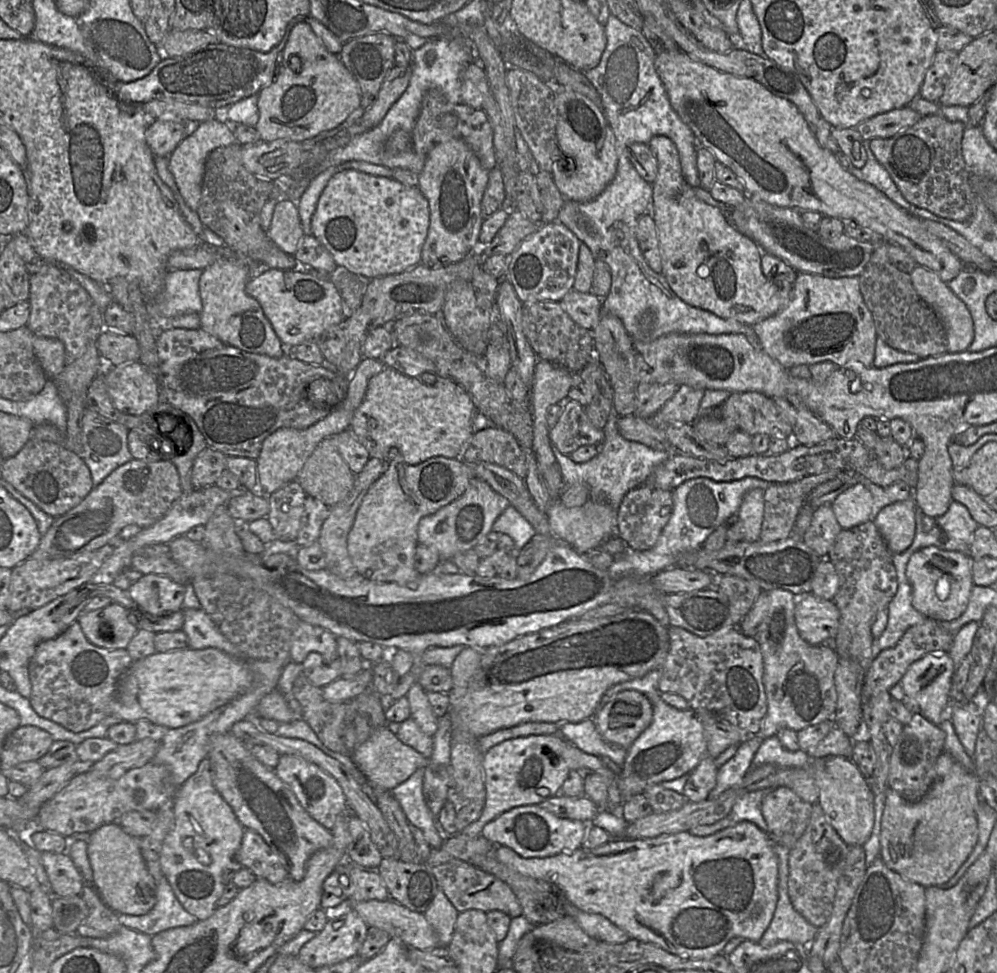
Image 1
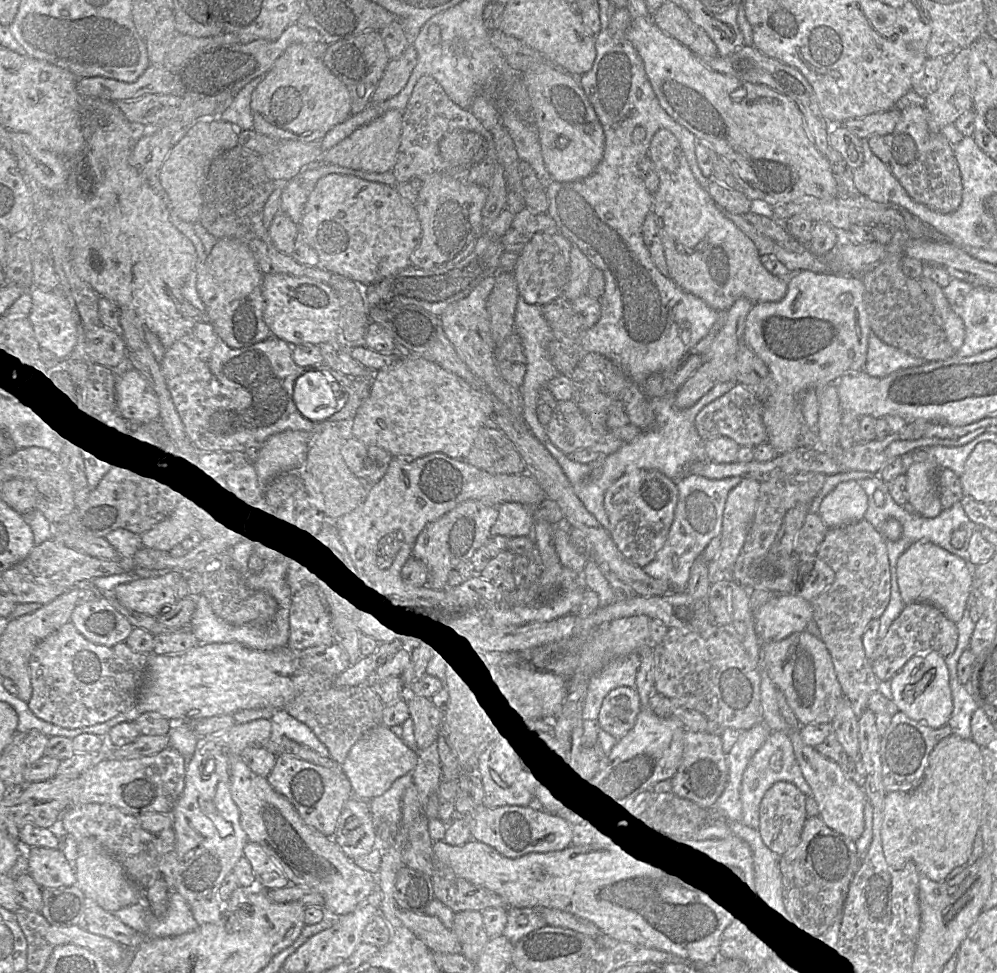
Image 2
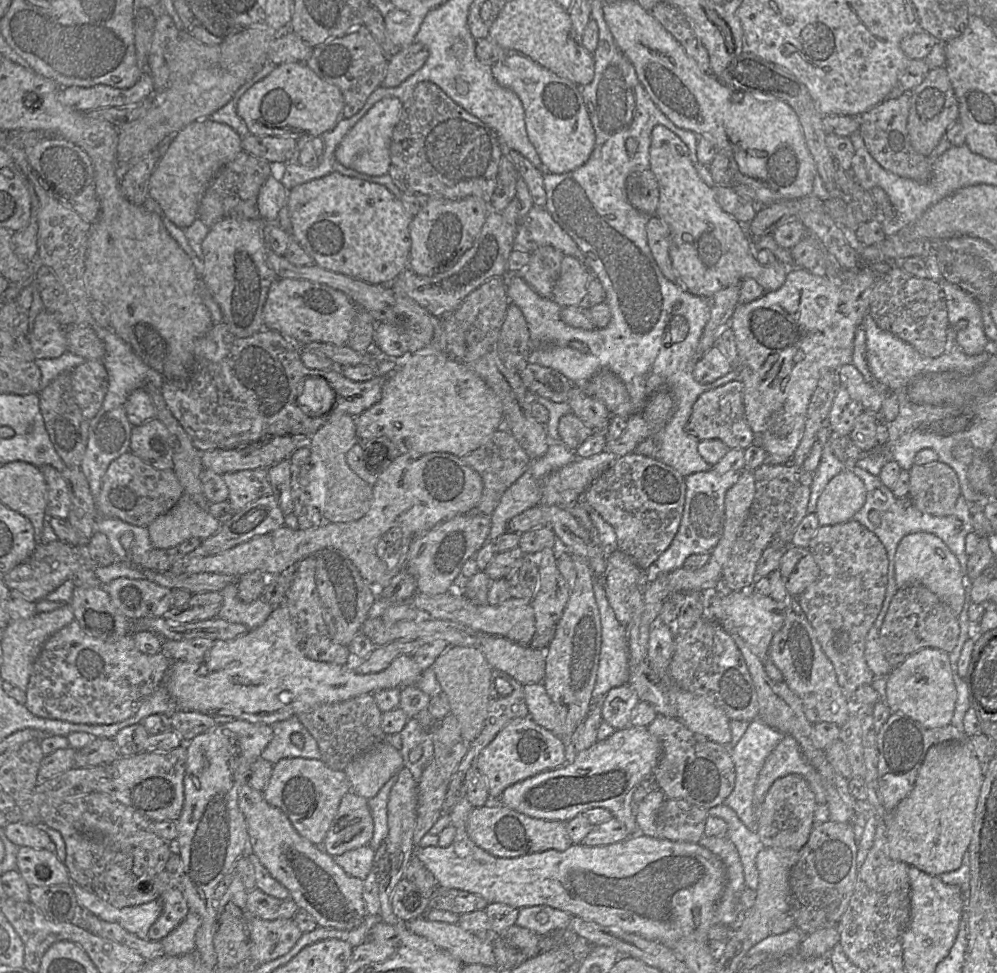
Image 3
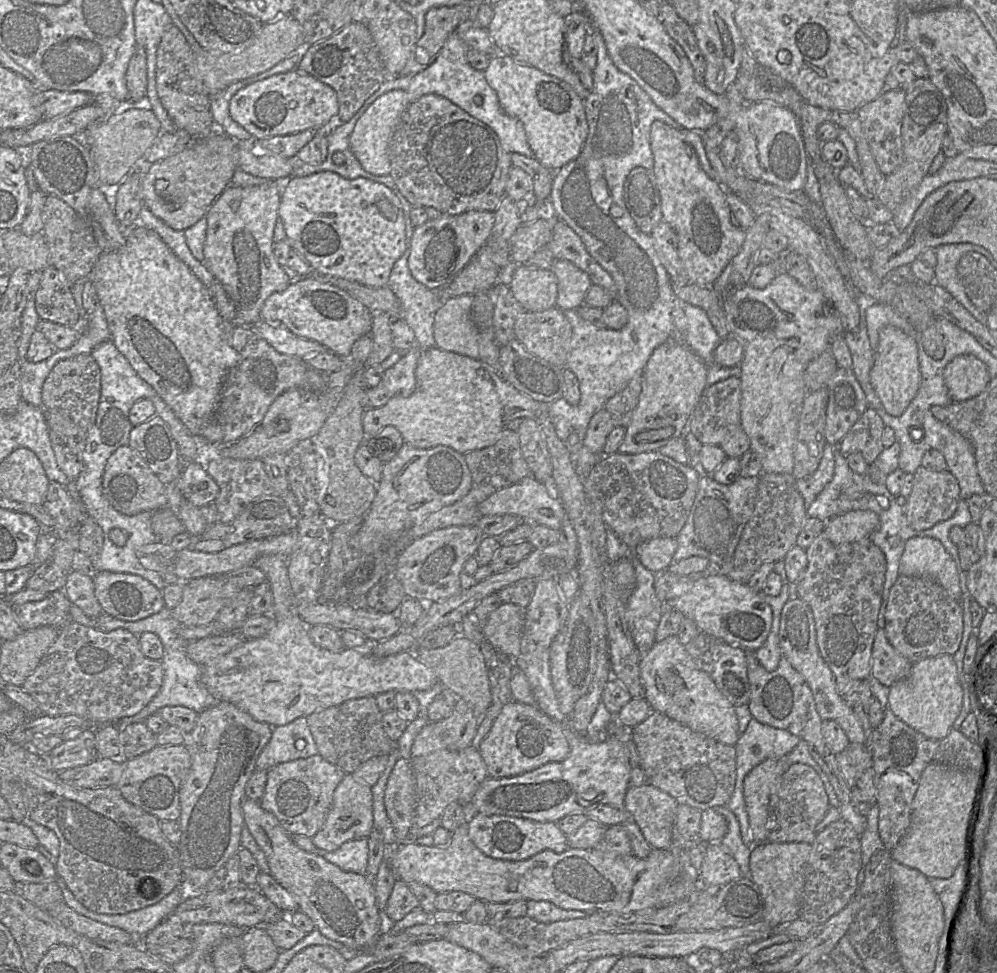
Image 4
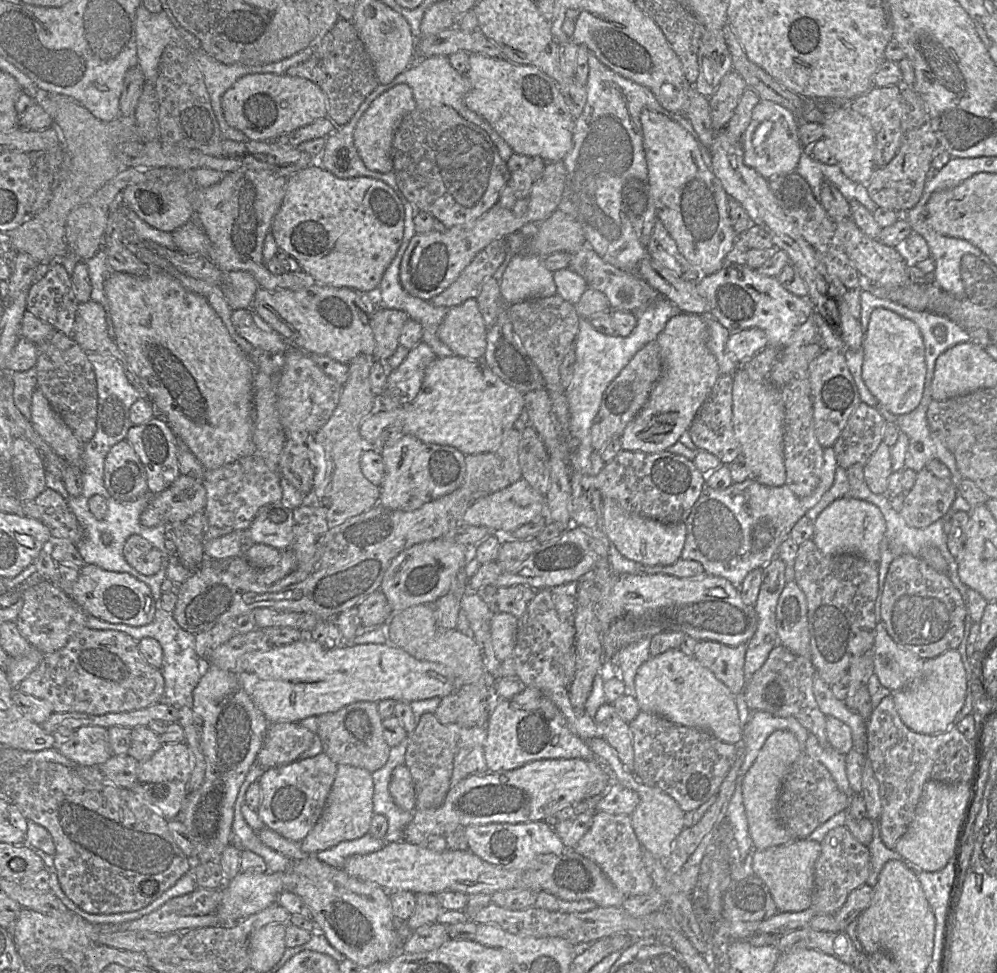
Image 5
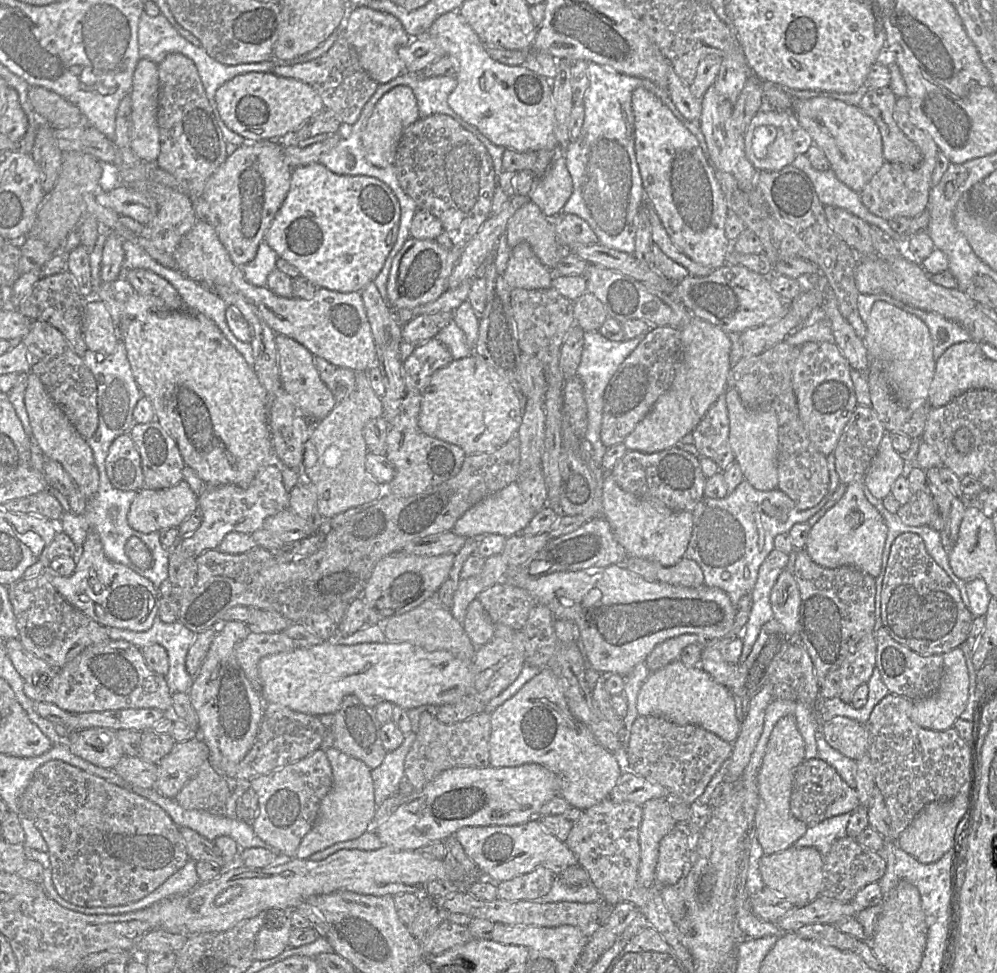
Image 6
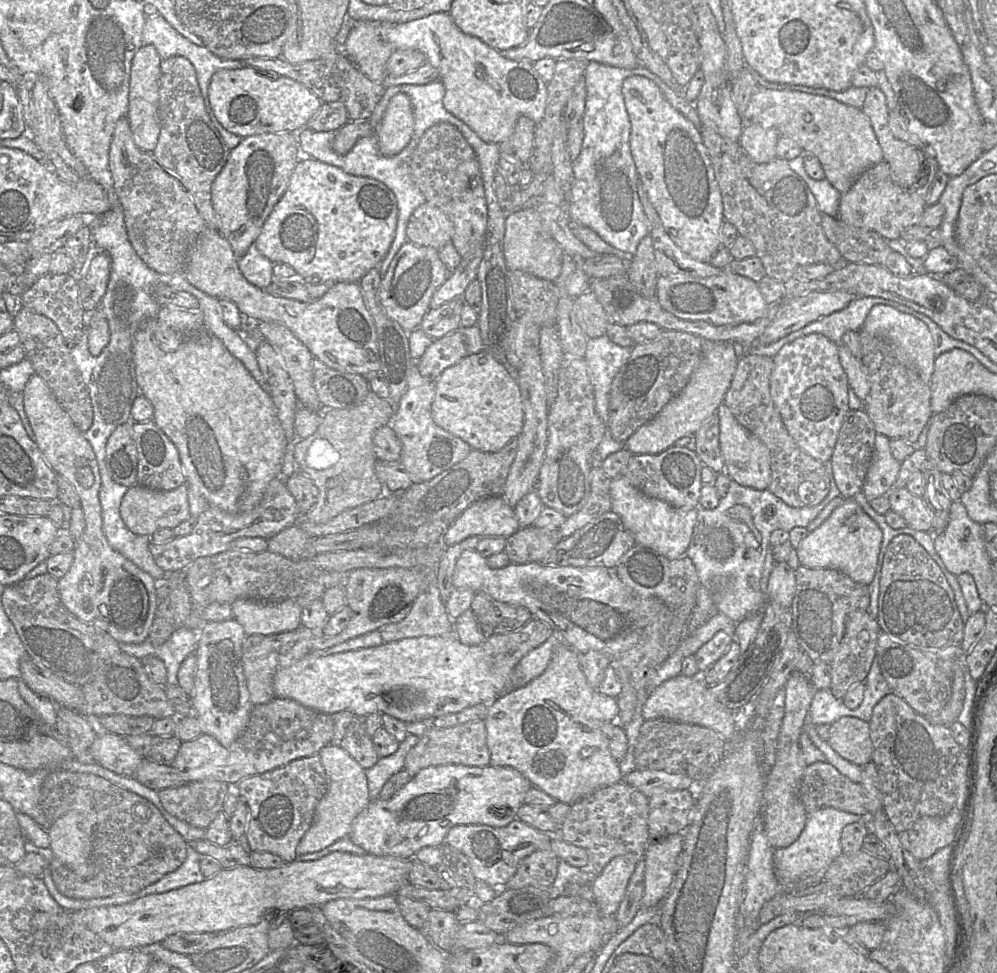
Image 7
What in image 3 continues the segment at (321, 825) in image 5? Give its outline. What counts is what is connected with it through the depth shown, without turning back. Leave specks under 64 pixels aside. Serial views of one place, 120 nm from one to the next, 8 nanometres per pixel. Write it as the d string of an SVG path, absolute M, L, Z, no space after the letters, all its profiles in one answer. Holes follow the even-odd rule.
M350 790L341 799L322 847L330 856L339 856L369 845L373 831L374 822L368 800Z

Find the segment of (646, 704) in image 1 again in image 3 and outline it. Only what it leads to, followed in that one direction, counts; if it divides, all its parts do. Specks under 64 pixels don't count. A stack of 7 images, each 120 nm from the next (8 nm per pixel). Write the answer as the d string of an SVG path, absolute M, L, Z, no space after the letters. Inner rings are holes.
M627 684L611 688L604 696L602 720L615 730L628 726L631 711L638 701L636 692Z

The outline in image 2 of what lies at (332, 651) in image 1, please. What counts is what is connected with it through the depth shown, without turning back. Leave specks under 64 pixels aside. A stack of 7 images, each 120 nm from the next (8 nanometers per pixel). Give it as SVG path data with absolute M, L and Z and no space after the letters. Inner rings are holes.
M309 581L291 597L288 647L299 654L309 647L332 644L330 615Z

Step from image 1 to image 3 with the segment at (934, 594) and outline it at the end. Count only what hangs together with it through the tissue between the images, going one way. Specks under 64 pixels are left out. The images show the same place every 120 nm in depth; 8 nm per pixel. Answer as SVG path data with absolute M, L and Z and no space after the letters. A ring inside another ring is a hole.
M917 532L906 535L900 541L896 554L894 575L897 589L921 585L936 594L958 618L965 601L965 588L960 563L937 536Z

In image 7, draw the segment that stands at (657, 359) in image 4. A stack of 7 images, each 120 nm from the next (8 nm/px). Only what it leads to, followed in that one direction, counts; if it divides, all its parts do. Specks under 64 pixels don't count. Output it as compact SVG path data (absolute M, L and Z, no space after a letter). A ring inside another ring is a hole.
M703 339L703 353L704 358L686 387L625 441L625 448L632 454L659 454L673 447L678 439L695 434L716 413L731 385L738 358L733 343L729 341Z

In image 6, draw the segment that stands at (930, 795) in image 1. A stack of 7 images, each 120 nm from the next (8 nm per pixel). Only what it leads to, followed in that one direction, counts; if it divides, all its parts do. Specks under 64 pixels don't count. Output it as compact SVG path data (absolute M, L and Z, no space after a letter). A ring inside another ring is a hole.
M959 792L950 800L937 800L928 803L899 835L896 843L900 849L923 864L938 861L946 852L953 852L955 833L961 824L967 807L968 792Z

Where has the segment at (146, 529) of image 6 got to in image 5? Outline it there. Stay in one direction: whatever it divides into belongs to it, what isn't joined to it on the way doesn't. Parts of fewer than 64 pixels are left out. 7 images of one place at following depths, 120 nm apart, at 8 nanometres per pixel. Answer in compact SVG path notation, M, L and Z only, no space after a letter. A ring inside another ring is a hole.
M180 474L166 490L156 494L140 514L145 527L185 522L197 510L205 507L206 489L200 479Z

